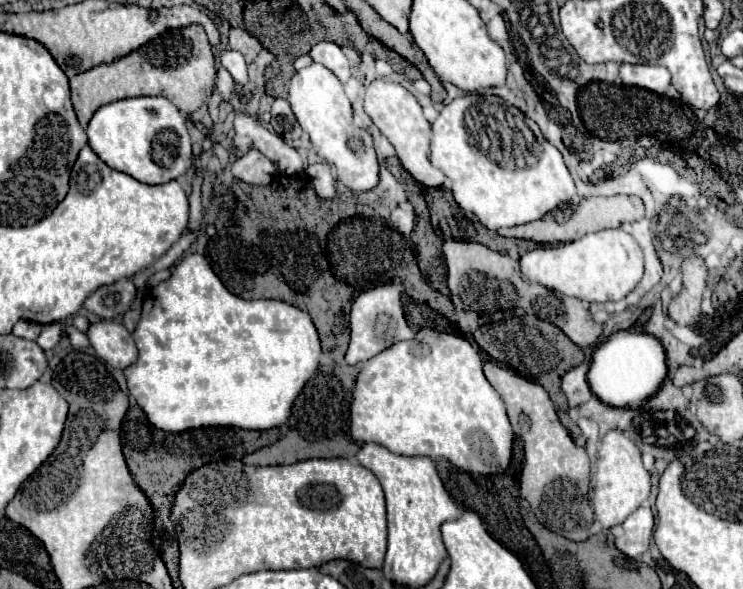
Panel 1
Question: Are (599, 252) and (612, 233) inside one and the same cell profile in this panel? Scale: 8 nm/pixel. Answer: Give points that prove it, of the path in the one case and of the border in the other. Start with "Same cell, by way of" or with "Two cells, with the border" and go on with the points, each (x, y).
Same cell, by way of (605, 243)

